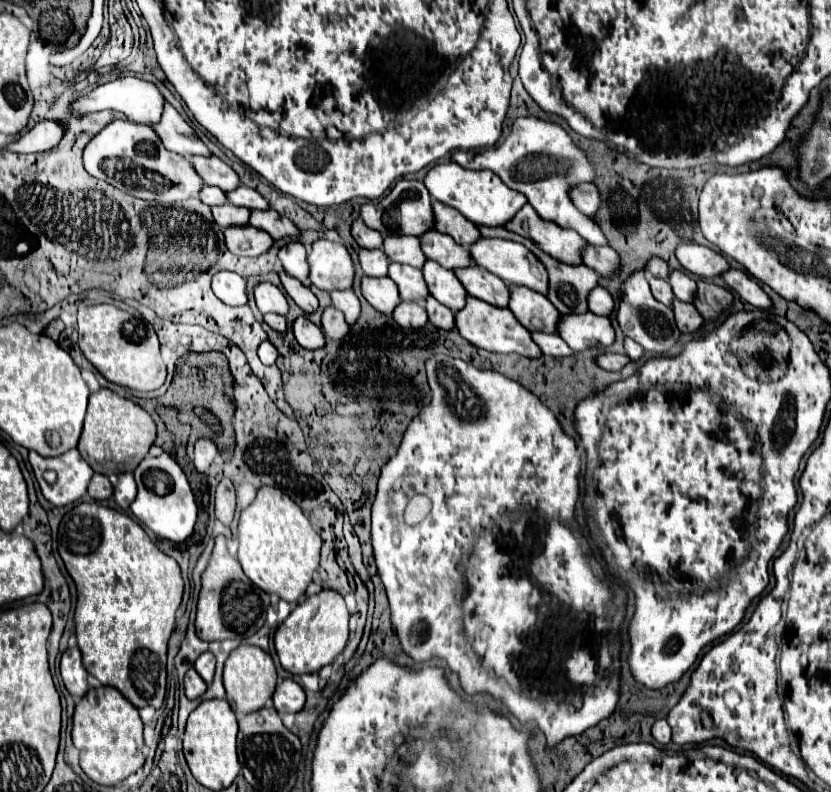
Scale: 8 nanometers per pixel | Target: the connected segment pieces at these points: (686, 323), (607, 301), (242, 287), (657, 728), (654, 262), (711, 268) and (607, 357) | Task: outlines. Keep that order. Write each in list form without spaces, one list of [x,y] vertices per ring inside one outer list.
[[[674,299],[672,301],[672,311],[674,311],[674,319],[676,319],[678,329],[684,331],[684,333],[696,331],[704,321],[692,303],[684,303],[684,301]]]
[[[594,287],[588,297],[588,311],[592,311],[594,315],[610,315],[612,309],[614,309],[612,295],[602,287]]]
[[[218,271],[212,277],[214,295],[226,305],[246,305],[246,281],[238,273]]]
[[[658,719],[654,725],[652,725],[652,735],[658,743],[666,745],[670,743],[670,737],[672,737],[672,731],[670,731],[670,725],[666,719]]]
[[[652,257],[652,259],[646,263],[644,269],[646,269],[650,275],[660,277],[660,279],[668,279],[668,273],[670,273],[668,263],[664,263],[660,257]]]
[[[682,243],[676,247],[676,259],[680,261],[680,265],[702,277],[702,279],[712,279],[718,277],[720,273],[724,273],[730,265],[724,259],[724,255],[720,255],[718,251],[710,249],[710,247],[702,247],[698,243]]]
[[[604,353],[604,355],[596,355],[596,363],[598,367],[606,369],[606,371],[620,371],[630,359],[626,355],[614,355],[614,353]]]

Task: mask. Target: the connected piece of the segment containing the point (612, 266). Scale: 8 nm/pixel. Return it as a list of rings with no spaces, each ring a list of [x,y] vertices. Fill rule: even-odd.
[[[586,245],[582,249],[582,263],[592,267],[598,275],[602,277],[612,277],[616,275],[618,269],[618,255],[610,247],[596,247],[596,245]]]

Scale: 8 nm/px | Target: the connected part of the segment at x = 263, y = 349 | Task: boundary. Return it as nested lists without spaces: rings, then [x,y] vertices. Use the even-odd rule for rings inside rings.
[[[262,341],[260,347],[258,347],[258,357],[260,357],[260,361],[264,365],[274,365],[278,353],[276,353],[276,349],[274,349],[274,345],[270,341]]]

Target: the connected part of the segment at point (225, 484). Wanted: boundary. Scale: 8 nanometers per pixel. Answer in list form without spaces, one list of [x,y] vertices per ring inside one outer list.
[[[222,479],[216,487],[216,517],[224,523],[230,525],[234,519],[234,509],[236,509],[236,495],[234,495],[234,485],[230,479]]]

